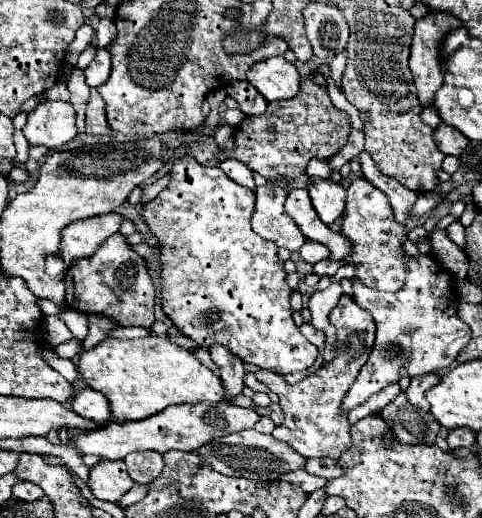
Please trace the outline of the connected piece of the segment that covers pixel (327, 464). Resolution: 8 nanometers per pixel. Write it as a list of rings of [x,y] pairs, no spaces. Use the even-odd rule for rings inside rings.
[[[323,457],[323,459],[307,459],[305,471],[317,475],[317,477],[325,477],[325,479],[335,479],[335,477],[341,477],[343,475],[343,469],[339,465],[339,461],[335,459],[329,459],[329,457]]]

